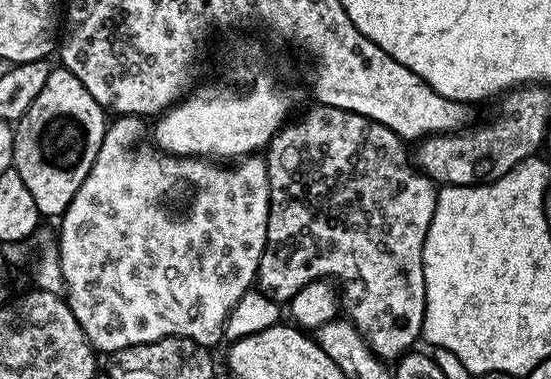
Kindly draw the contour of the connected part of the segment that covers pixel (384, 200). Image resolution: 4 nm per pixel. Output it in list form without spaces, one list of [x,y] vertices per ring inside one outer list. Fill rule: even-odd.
[[[356,113],[331,116],[335,117],[303,117],[300,121],[293,122],[294,120],[292,120],[290,123],[284,124],[265,150],[269,187],[271,188],[271,210],[267,224],[265,251],[259,260],[257,289],[271,301],[287,303],[290,302],[293,295],[297,295],[297,291],[301,291],[301,287],[305,287],[309,283],[340,277],[343,280],[341,297],[345,302],[345,309],[347,305],[348,314],[346,313],[346,316],[354,322],[376,356],[382,359],[389,359],[389,357],[398,359],[414,346],[411,344],[415,340],[420,340],[423,332],[423,309],[427,306],[423,248],[425,247],[425,239],[429,235],[429,227],[433,223],[437,185],[426,173],[416,171],[413,167],[411,170],[407,163],[407,153],[403,150],[405,142],[392,129],[386,129],[384,125],[379,125],[377,122]]]

